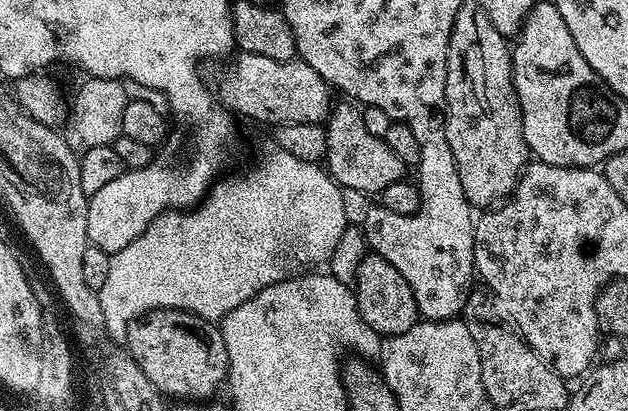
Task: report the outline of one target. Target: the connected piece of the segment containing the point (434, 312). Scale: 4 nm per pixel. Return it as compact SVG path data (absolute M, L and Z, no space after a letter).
M445 134L438 136L438 149L435 152L423 151L416 171L418 171L418 177L416 177L418 192L422 195L418 211L412 214L392 214L392 210L375 206L367 210L366 217L360 221L360 227L367 245L376 254L392 262L392 266L396 266L396 270L404 274L404 282L412 286L419 317L423 320L453 320L461 313L466 293L471 291L470 279L473 281L476 276L474 270L476 216L464 194L464 186L460 186L456 158L452 158L452 146L448 146L448 138Z

